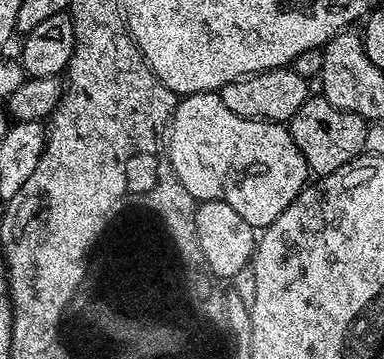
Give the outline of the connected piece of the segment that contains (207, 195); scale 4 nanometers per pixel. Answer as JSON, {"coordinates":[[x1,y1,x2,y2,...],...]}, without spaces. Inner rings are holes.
{"coordinates":[[218,93,189,94,175,103,175,114,165,138,167,159,181,184,199,202,224,202,241,215,253,228,266,228,293,204,293,200,309,182,309,171,301,148,293,140,290,129,282,122,262,122,256,118,237,116,225,108]]}

